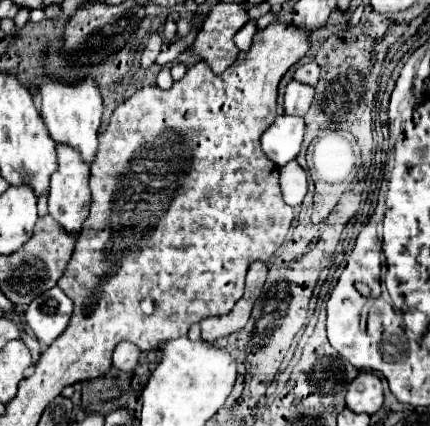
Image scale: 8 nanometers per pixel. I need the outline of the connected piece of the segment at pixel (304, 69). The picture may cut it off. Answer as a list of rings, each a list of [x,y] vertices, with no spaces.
[[[314,61],[300,65],[300,67],[296,69],[296,73],[294,73],[294,79],[298,79],[300,83],[306,83],[306,85],[310,85],[310,87],[316,87],[318,77],[320,77],[320,67],[318,67]]]

